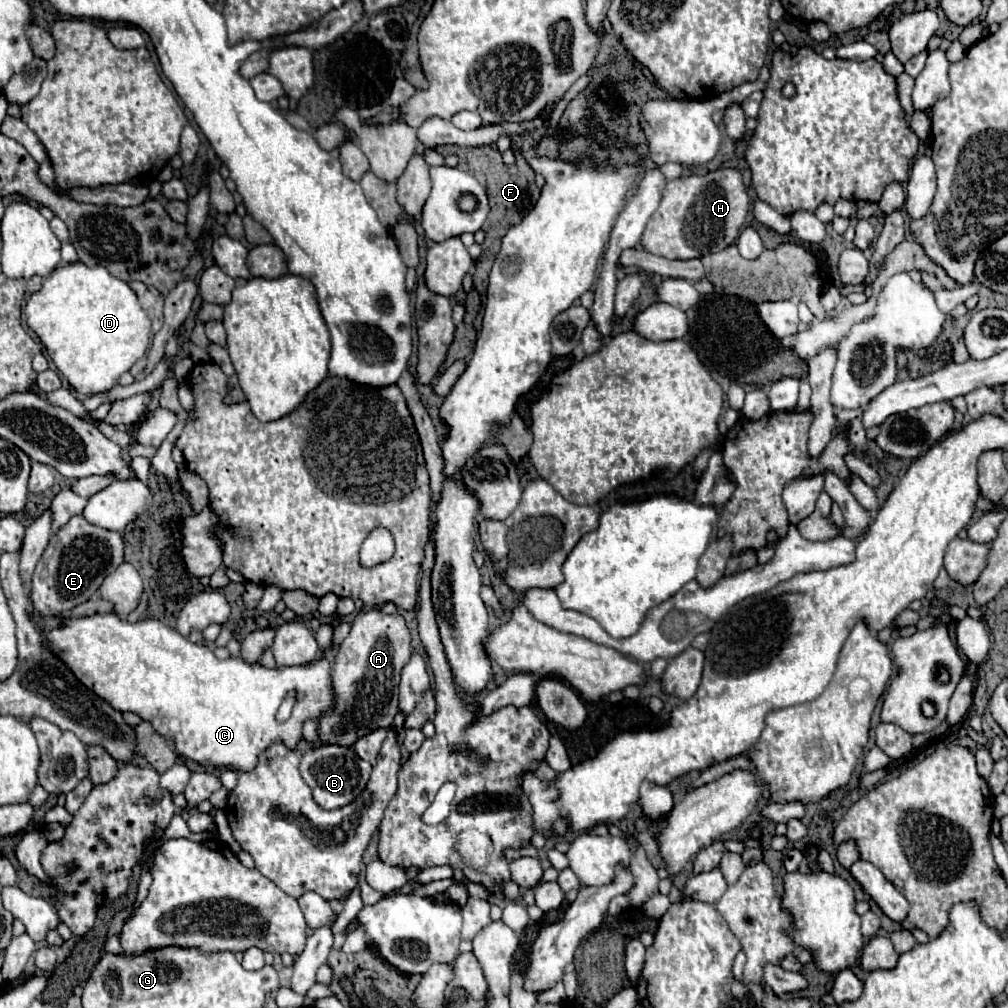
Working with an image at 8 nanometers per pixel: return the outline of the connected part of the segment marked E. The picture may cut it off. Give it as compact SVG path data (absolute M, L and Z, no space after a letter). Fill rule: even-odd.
M74 516L66 526L62 526L52 538L48 548L44 550L30 588L30 602L40 616L58 616L70 612L74 606L90 600L102 578L112 574L124 562L124 540L122 534L102 530L98 526L90 526L80 516ZM72 548L72 560L70 560Z

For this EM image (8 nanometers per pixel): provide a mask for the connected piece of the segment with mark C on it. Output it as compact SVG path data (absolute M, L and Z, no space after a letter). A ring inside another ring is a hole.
M94 614L90 618L74 618L74 622L66 622L66 626L58 626L58 622L62 622L60 618L42 618L42 624L44 626L50 626L50 632L44 632L46 634L46 644L50 646L50 650L54 650L54 654L58 654L68 666L70 670L74 670L74 676L88 688L92 690L94 694L98 694L102 700L106 700L114 710L120 710L120 712L134 712L138 714L142 720L150 722L152 728L174 742L174 752L186 760L192 760L208 770L220 770L220 768L232 768L232 770L238 770L238 772L250 772L256 768L258 764L258 756L268 750L272 744L276 742L282 742L288 750L296 750L302 742L304 742L304 736L302 736L302 724L308 720L308 722L318 722L322 716L326 716L328 712L334 710L334 690L332 690L332 664L326 660L326 658L316 658L308 664L302 664L302 666L282 666L282 668L266 668L262 666L260 662L254 662L254 664L248 664L246 660L242 658L216 658L214 652L204 644L204 642L190 642L186 636L178 634L174 628L162 624L160 620L142 620L142 622L136 622L136 624L130 624L126 620L120 620L116 614ZM288 692L294 692L296 694L296 704L292 708L292 714L286 722L278 722L276 720L276 712L282 704L282 700L288 696Z

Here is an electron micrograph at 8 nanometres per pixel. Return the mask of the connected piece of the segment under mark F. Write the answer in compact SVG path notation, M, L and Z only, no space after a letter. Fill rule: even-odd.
M442 146L438 152L442 154L458 154L460 162L458 168L472 172L474 176L480 176L482 184L486 184L486 192L488 192L488 200L490 200L490 216L484 222L482 230L486 232L486 240L482 244L482 254L476 260L476 272L474 272L474 288L484 294L486 292L486 278L490 274L492 262L500 250L500 240L506 234L506 230L514 224L518 224L536 204L540 190L534 184L534 170L528 166L528 162L524 160L524 156L520 152L514 152L516 162L512 166L506 166L502 162L502 156L498 150L488 150L490 146L478 146L478 148L460 148L460 146Z

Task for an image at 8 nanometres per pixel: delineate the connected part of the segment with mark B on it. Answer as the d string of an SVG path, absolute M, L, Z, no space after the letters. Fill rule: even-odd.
M322 744L318 748L310 748L308 752L304 752L300 762L300 772L302 778L308 782L308 786L312 788L314 800L324 810L336 810L350 804L366 788L372 766L370 762L358 758L358 754L354 754L352 748L338 744Z

